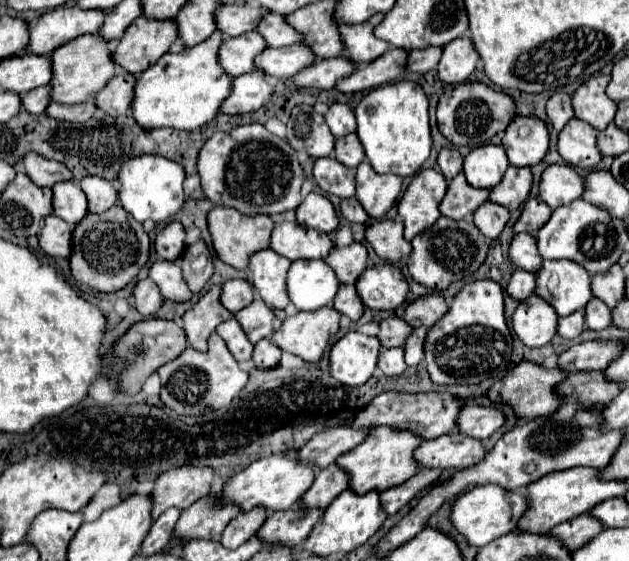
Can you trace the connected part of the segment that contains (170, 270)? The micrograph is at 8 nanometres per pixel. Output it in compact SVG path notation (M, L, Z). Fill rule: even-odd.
M159 259L157 263L151 265L149 269L149 277L155 281L155 285L159 287L161 295L169 301L177 301L177 303L185 303L193 297L193 293L189 291L185 279L183 279L183 271L181 265L175 261L165 261Z

